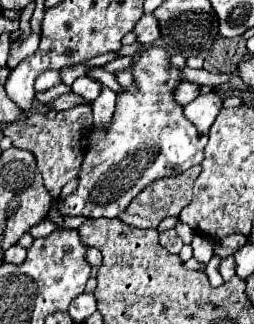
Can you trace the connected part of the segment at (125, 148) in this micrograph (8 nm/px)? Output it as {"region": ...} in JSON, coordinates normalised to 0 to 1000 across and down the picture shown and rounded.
{"region":[[[583,145],[567,151],[528,201],[520,225],[535,238],[535,256],[520,269],[496,269],[488,293],[465,293],[465,324],[441,361],[441,380],[417,404],[362,404],[346,423],[346,466],[331,472],[331,503],[315,528],[315,571],[307,583],[252,620],[228,627],[228,645],[244,664],[331,664],[331,670],[465,670],[528,608],[543,608],[551,590],[567,590],[591,565],[638,546],[685,546],[724,534],[732,522],[795,503],[803,491],[803,454],[819,441],[819,417],[780,410],[764,380],[748,380],[717,330],[677,312],[677,281],[717,250],[693,207],[661,194],[669,164],[638,145]]]}

